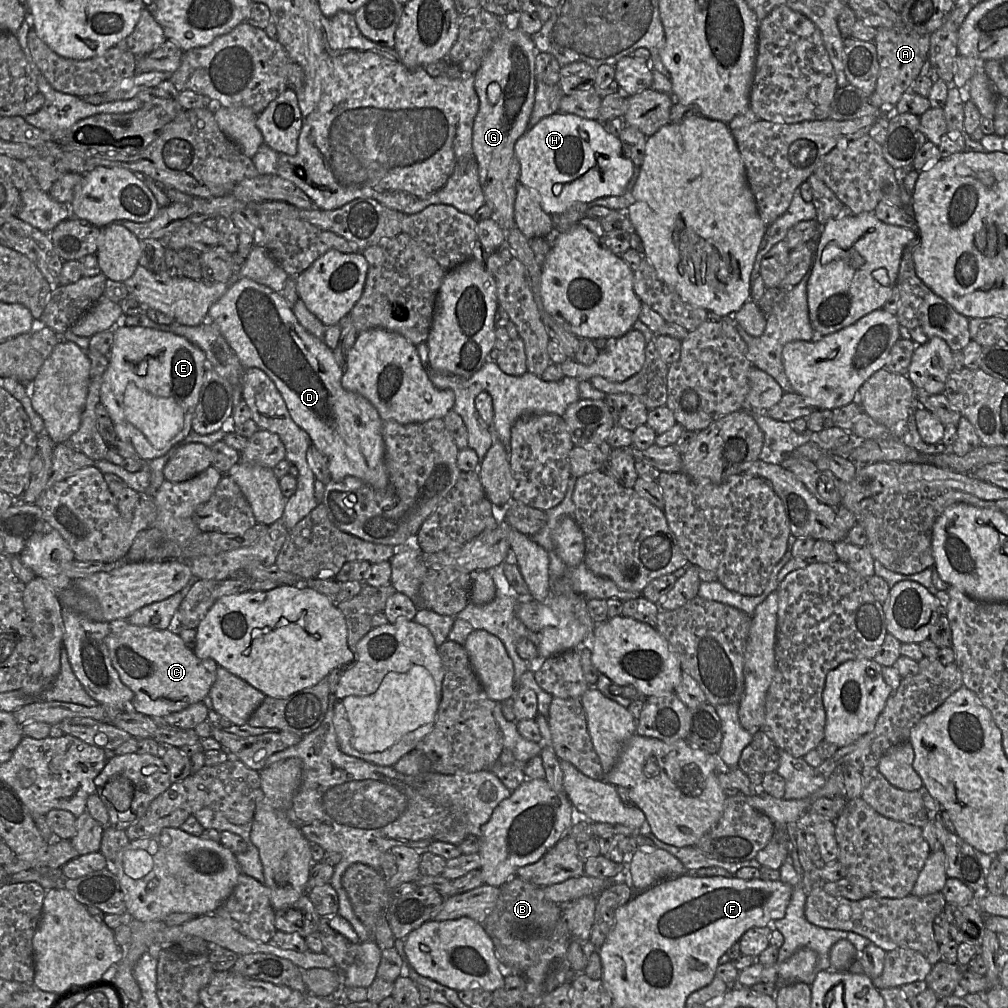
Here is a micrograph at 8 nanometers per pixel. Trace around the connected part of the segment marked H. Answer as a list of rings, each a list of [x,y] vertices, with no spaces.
[[[562,112],[528,128],[515,144],[515,155],[520,164],[519,182],[537,194],[549,215],[563,214],[579,202],[622,196],[635,167],[623,154],[619,137],[609,133],[604,123]]]

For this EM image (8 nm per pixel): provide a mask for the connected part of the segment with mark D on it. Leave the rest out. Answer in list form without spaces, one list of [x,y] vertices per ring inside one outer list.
[[[242,278],[232,284],[226,293],[211,306],[204,322],[217,325],[245,369],[261,369],[274,382],[286,403],[292,420],[307,432],[312,444],[327,457],[333,481],[341,481],[353,476],[375,489],[381,490],[388,486],[382,419],[366,398],[343,388],[341,383],[343,366],[336,361],[333,351],[323,340],[309,333],[298,322],[292,308],[281,293],[251,279]]]

